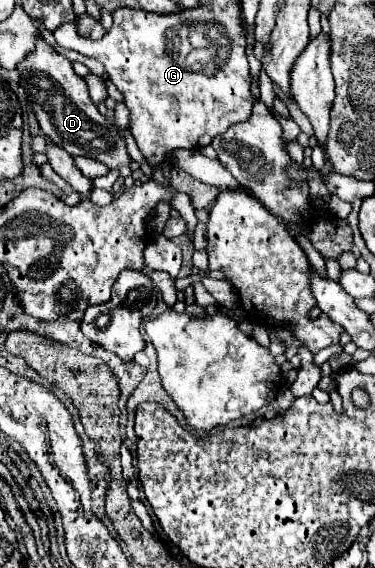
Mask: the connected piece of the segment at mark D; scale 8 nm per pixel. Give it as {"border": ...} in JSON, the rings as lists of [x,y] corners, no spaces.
{"border":[[[39,39],[37,49],[17,65],[17,71],[21,75],[19,83],[37,115],[39,127],[51,143],[59,145],[73,157],[89,157],[105,163],[109,169],[119,169],[121,177],[131,175],[133,159],[127,153],[127,145],[119,135],[119,129],[99,113],[97,105],[89,97],[85,79],[73,71],[69,59],[57,55]]]}

